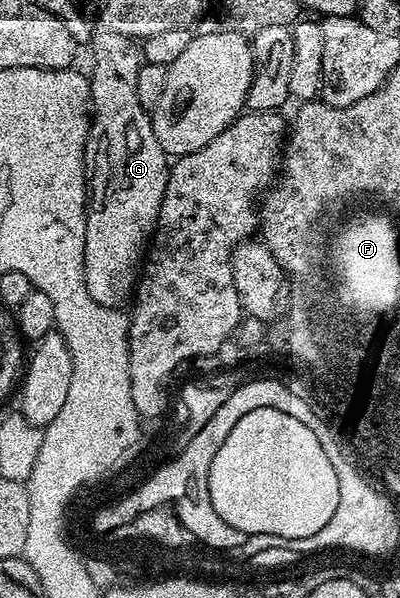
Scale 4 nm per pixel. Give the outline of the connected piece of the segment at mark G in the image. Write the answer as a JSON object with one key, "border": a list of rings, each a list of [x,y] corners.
{"border":[[[101,26],[93,31],[89,51],[93,54],[94,66],[89,72],[92,117],[84,154],[88,177],[84,290],[97,304],[119,308],[134,293],[148,240],[154,233],[156,220],[159,219],[170,167],[167,155],[157,143],[150,113],[137,99],[137,73],[143,61],[136,41],[122,36],[121,33],[109,32]]]}

